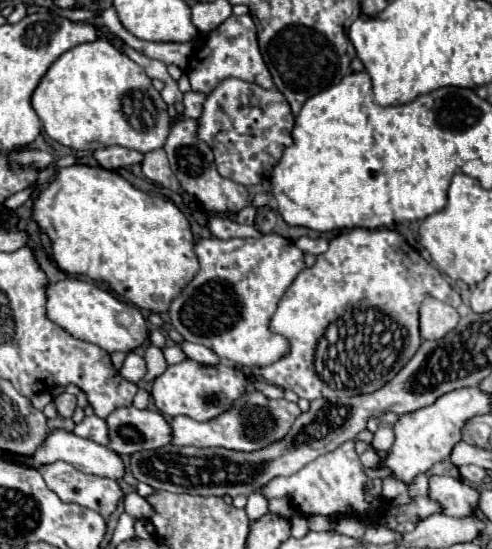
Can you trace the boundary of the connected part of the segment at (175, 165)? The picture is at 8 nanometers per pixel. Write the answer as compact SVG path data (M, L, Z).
M180 119L178 123L174 123L168 139L166 139L166 145L164 145L164 151L168 155L168 161L170 161L170 167L172 167L172 173L176 173L176 179L180 181L182 189L186 193L192 193L204 209L210 209L210 211L232 211L232 213L238 213L242 211L248 203L250 203L250 195L248 195L248 189L240 183L234 183L232 179L224 179L216 165L214 165L214 155L212 155L212 149L208 147L208 143L200 141L198 135L196 135L196 123L198 119Z

